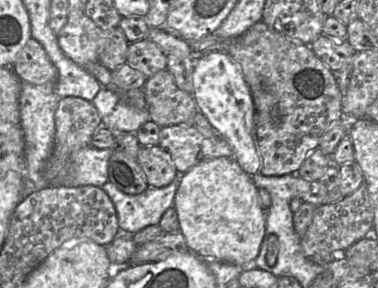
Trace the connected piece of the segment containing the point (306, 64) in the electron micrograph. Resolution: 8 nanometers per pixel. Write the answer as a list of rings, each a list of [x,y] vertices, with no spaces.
[[[263,21],[255,23],[240,37],[230,40],[228,55],[238,65],[247,82],[255,107],[256,141],[261,160],[259,173],[264,176],[297,174],[306,157],[319,147],[323,135],[344,118],[335,74],[309,45],[288,38]]]

